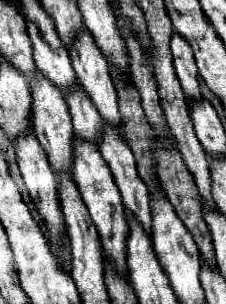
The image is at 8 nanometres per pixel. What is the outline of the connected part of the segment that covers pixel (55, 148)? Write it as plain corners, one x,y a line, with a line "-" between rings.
36,72
36,78
30,82
32,86
32,124
34,124
34,134
40,140
42,148
48,154
50,166
54,172
68,172
72,174
72,118
68,114
68,106
60,90
44,78
40,72

